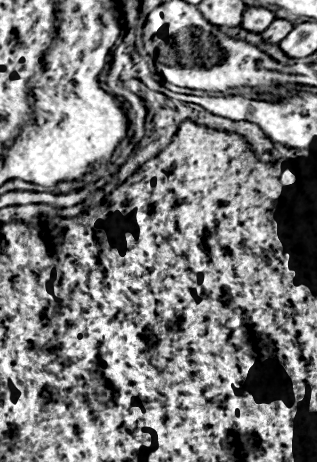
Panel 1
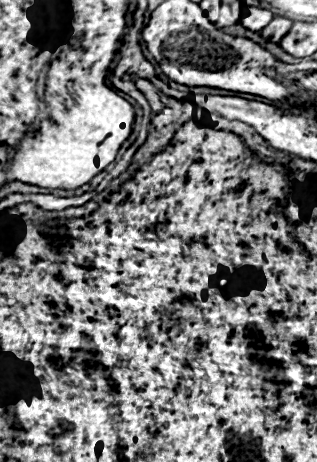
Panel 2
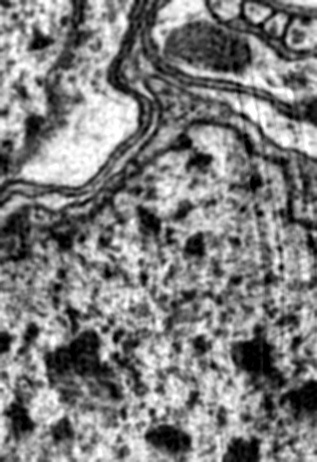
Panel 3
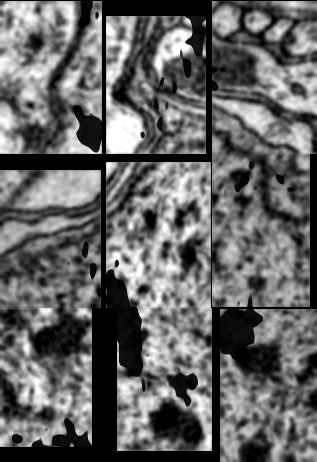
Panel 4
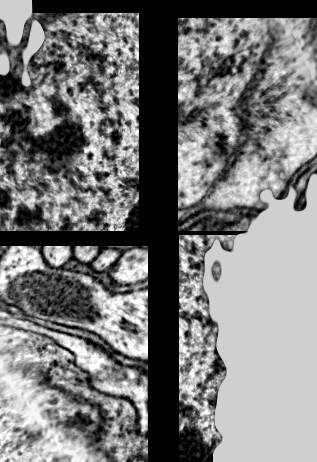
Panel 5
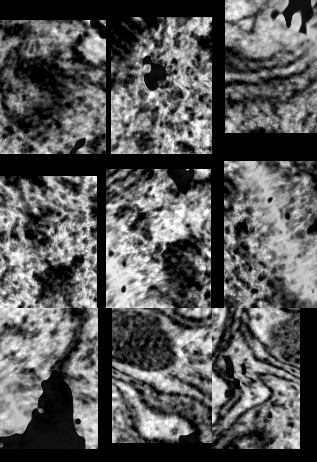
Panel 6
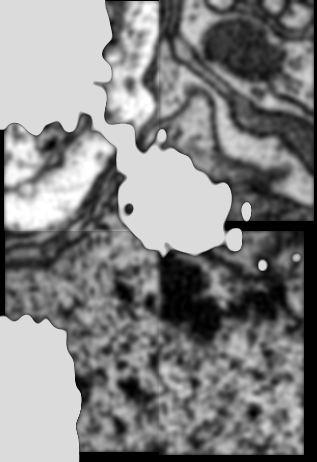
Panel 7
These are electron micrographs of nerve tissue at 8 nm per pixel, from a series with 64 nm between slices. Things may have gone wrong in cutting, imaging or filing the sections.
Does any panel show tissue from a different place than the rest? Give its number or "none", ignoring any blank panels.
none

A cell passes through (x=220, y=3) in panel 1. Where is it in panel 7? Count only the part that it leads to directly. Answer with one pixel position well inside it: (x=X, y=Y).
(x=223, y=0)

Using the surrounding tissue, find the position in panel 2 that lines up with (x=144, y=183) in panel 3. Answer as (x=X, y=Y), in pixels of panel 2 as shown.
(x=142, y=186)

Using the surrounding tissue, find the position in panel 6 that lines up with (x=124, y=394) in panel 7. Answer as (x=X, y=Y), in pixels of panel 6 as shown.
(x=238, y=257)

